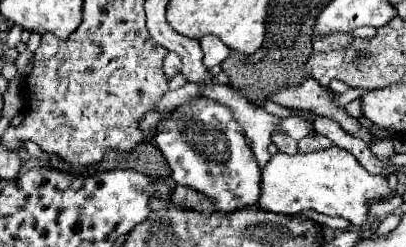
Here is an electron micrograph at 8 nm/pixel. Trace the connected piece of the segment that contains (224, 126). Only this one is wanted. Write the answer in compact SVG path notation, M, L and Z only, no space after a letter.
M197 97L189 105L175 109L167 121L159 123L155 143L173 169L173 181L209 195L211 203L215 203L213 211L217 215L257 205L261 169L251 147L245 143L241 127L227 107L205 97Z

